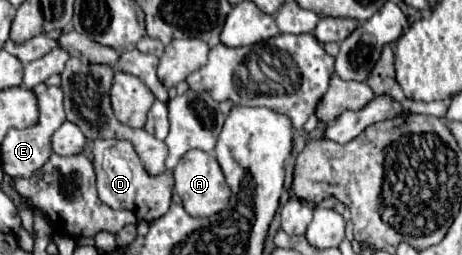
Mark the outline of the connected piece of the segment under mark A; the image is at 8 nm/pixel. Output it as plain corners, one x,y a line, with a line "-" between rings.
189,150
175,166
173,174
175,174
175,190
183,200
183,208
191,216
213,216
227,206
231,192
229,192
229,186
225,184
223,172
213,154
207,154
201,150

